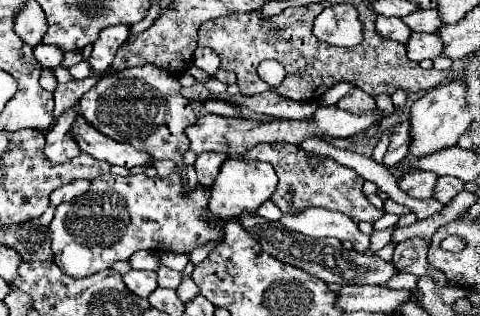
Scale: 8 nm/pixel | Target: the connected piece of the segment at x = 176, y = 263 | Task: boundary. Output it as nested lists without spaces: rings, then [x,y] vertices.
[[[159,251],[157,255],[159,255],[159,265],[165,265],[173,271],[183,271],[183,267],[189,261],[187,255],[177,255],[177,253],[171,253],[171,251]]]

